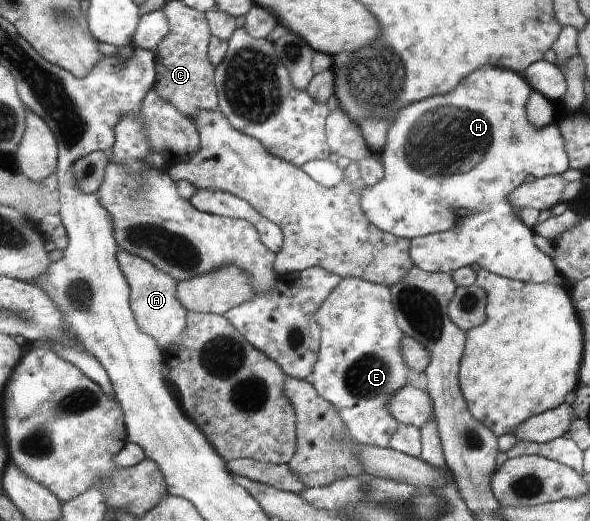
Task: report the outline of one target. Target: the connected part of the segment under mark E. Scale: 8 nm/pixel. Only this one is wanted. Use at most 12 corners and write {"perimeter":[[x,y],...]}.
{"perimeter":[[342,278],[307,380],[388,448],[408,385],[391,288]]}

